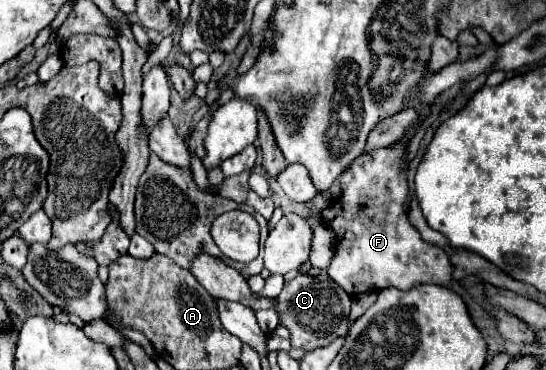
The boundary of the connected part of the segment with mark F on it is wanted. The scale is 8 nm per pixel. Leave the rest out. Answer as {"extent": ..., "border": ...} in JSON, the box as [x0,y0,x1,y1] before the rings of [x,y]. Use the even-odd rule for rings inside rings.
{"extent":[321,142,453,296],"border":[[[395,142],[387,148],[377,148],[369,154],[361,154],[341,176],[341,196],[331,200],[321,212],[321,220],[335,234],[335,256],[327,268],[327,274],[349,296],[363,292],[399,288],[409,290],[417,284],[443,284],[453,282],[451,260],[441,246],[427,244],[417,228],[409,222],[405,204],[409,202],[409,142]]]}

